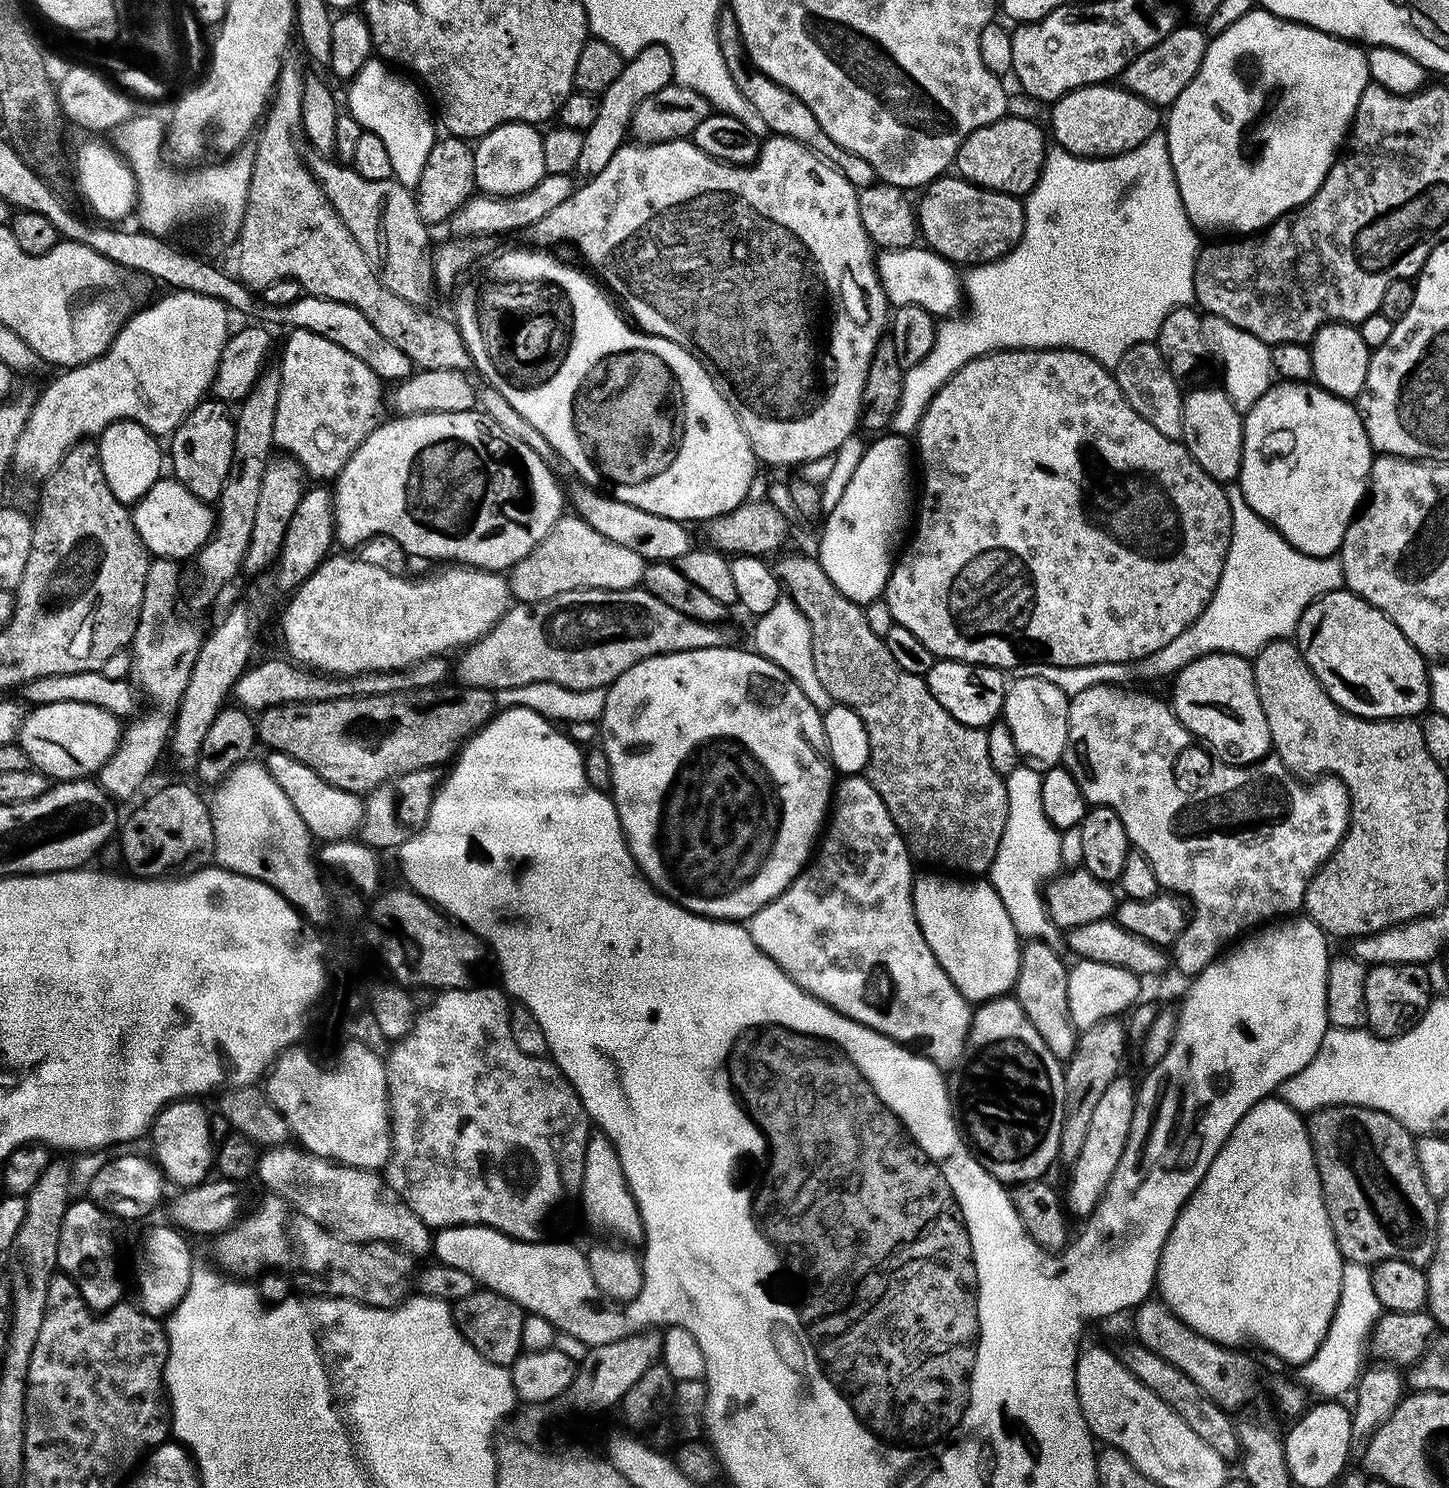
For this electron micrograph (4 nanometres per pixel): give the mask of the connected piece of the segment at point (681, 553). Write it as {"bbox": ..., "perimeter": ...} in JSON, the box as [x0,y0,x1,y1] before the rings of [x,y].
{"bbox":[570,486,693,562],"perimeter":[[[581,486],[570,492],[570,504],[575,515],[586,521],[598,534],[610,542],[629,547],[637,551],[646,562],[653,560],[670,560],[679,562],[693,551],[692,536],[685,525],[674,518],[662,518],[658,514],[650,514],[646,510],[638,510],[638,506],[624,504],[613,496],[605,494],[592,486]]]}

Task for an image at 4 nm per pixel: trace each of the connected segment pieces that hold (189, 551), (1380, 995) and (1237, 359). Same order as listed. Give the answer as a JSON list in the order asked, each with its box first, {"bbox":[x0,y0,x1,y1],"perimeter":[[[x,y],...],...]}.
[{"bbox":[131,478,213,562],"perimeter":[[[161,478],[154,482],[135,502],[131,514],[134,530],[138,530],[138,538],[142,538],[145,548],[153,557],[165,560],[184,562],[187,556],[188,559],[195,557],[213,532],[213,509],[175,478]]]},{"bbox":[1366,964,1433,1040],"perimeter":[[[1373,964],[1368,968],[1366,986],[1367,1027],[1372,1035],[1381,1040],[1392,1040],[1412,1029],[1428,1009],[1433,999],[1432,980],[1428,977],[1429,969],[1422,964]]]},{"bbox":[1202,315,1274,414],"perimeter":[[[1205,315],[1202,319],[1204,342],[1209,353],[1220,359],[1220,368],[1224,371],[1222,391],[1228,395],[1230,402],[1242,414],[1246,414],[1266,394],[1266,390],[1274,383],[1272,370],[1272,349],[1261,342],[1254,334],[1234,326],[1217,316]]]}]

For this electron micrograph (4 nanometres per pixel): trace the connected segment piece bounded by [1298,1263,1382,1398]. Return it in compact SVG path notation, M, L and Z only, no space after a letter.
M1345 1263L1340 1300L1332 1324L1320 1349L1299 1369L1299 1383L1305 1389L1313 1388L1320 1398L1340 1398L1347 1388L1348 1391L1355 1389L1362 1375L1360 1363L1364 1360L1364 1352L1366 1356L1366 1345L1381 1315L1382 1307L1372 1285L1372 1272L1365 1265Z

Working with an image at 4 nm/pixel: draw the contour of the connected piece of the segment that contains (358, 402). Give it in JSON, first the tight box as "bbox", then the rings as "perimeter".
{"bbox":[273,328,382,482],"perimeter":[[[293,328],[287,334],[284,357],[278,361],[281,392],[278,394],[277,413],[274,414],[273,442],[281,453],[297,460],[305,473],[309,477],[313,476],[313,481],[328,482],[339,476],[356,447],[371,434],[377,423],[382,380],[366,362],[360,361],[350,351],[328,341],[326,337],[302,328]]]}

